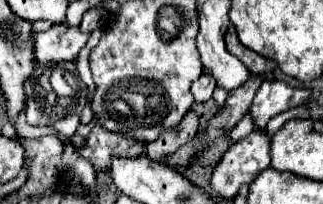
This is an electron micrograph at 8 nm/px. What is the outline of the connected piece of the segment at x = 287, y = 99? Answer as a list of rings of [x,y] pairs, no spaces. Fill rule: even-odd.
[[[265,80],[253,98],[249,114],[255,122],[255,126],[263,128],[263,126],[267,126],[267,122],[273,116],[277,116],[289,108],[295,108],[295,106],[303,104],[305,100],[307,100],[307,90],[295,90],[279,80],[275,80],[275,82]],[[295,96],[301,96],[301,98],[297,100]]]

